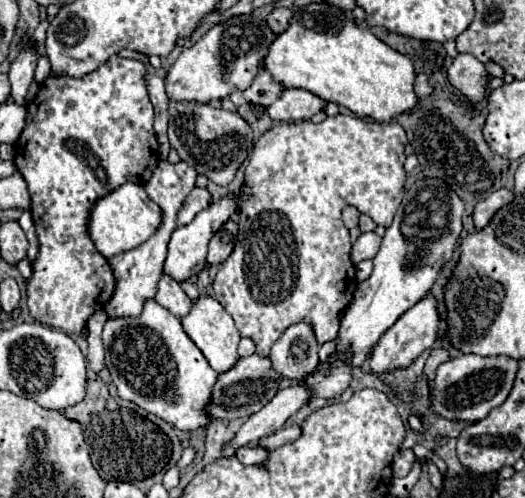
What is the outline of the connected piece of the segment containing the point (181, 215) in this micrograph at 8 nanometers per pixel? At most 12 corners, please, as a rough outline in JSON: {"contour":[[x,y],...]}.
{"contour":[[194,188],[178,210],[178,226],[192,222],[208,206],[210,192]]}

